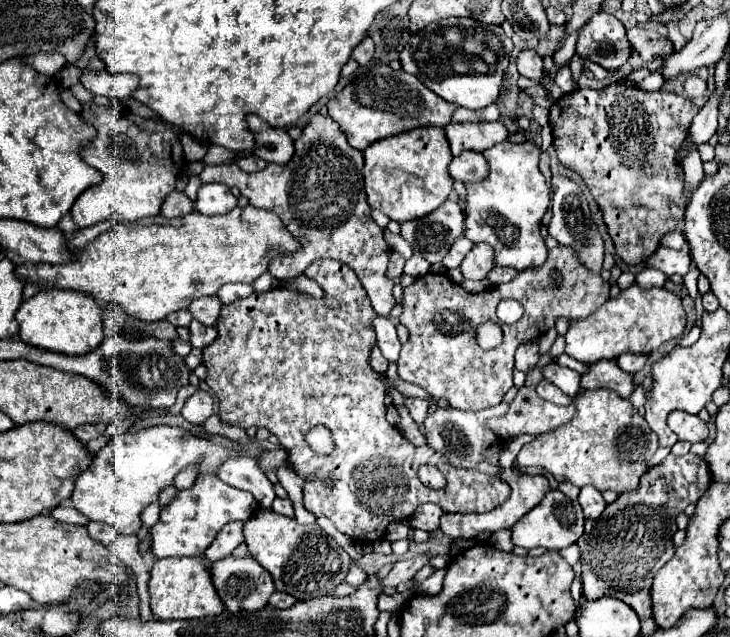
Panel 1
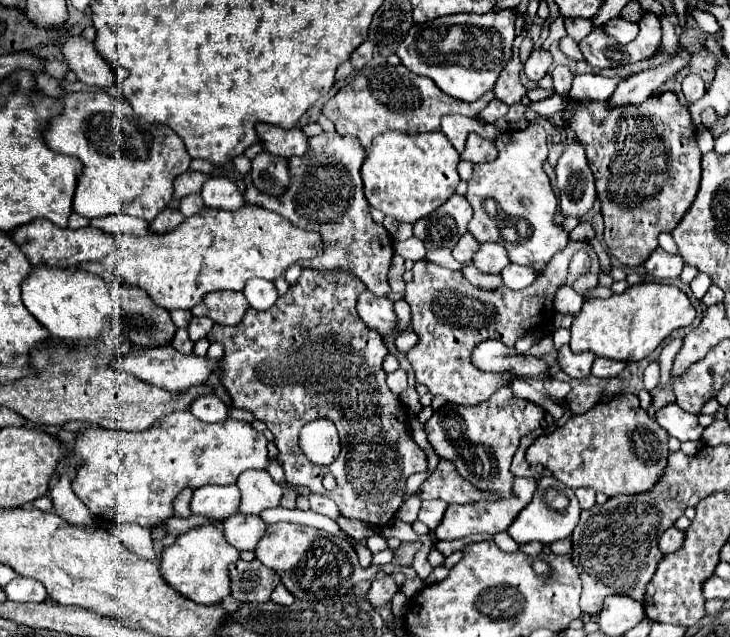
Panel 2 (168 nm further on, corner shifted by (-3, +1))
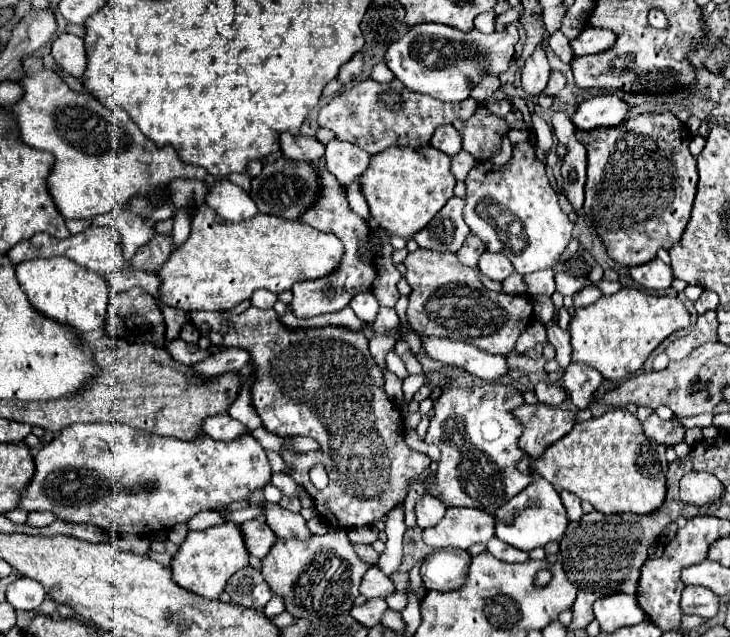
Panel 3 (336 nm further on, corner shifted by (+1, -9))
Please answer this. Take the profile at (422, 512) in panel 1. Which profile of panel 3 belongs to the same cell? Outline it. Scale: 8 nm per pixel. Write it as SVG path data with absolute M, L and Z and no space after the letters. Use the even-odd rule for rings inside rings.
M425 493L425 495L419 499L419 503L415 505L417 525L419 525L421 529L429 529L429 527L437 525L437 523L443 519L445 509L447 509L447 507L445 507L437 497Z

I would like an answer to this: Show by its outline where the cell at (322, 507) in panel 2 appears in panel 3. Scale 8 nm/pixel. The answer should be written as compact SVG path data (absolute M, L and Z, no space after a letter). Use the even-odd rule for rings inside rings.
M354 544L355 552L358 557L368 563L369 565L376 564L379 554L373 549L371 545L367 544Z

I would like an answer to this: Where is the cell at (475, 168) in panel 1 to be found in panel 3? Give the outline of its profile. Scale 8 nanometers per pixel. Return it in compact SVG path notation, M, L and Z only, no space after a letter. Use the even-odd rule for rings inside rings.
M485 107L467 121L457 121L453 127L463 137L463 149L471 153L475 161L487 161L501 149L501 137L509 131L505 119L489 115Z

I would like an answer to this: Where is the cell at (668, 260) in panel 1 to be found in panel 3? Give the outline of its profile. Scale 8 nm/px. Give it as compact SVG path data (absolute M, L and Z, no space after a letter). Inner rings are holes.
M653 259L649 263L631 267L629 273L645 289L667 289L673 283L673 271L661 259Z

